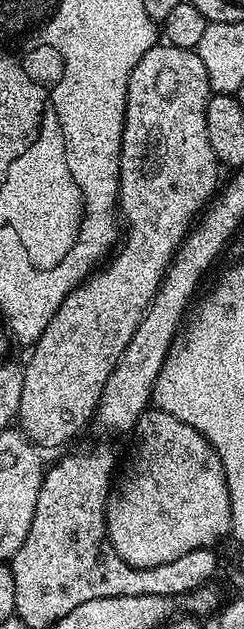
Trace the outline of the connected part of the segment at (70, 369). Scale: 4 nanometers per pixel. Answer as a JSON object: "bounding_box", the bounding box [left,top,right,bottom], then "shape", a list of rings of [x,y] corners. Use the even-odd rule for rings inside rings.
{"bounding_box":[17,45,221,448],"shape":[[[156,45],[149,49],[149,53],[145,53],[145,57],[141,57],[137,61],[137,65],[129,77],[127,108],[125,109],[123,140],[121,141],[121,157],[119,158],[118,201],[122,218],[123,215],[127,218],[127,240],[124,241],[123,248],[121,248],[122,243],[118,248],[118,251],[120,250],[119,256],[115,260],[112,258],[106,264],[106,267],[108,266],[107,271],[100,270],[98,273],[92,274],[67,294],[65,301],[61,301],[57,313],[53,313],[53,321],[49,321],[49,325],[45,325],[45,333],[41,333],[41,337],[35,342],[35,346],[30,348],[28,355],[31,356],[28,357],[27,363],[25,362],[23,367],[25,386],[21,389],[21,405],[19,406],[17,427],[35,444],[36,448],[59,447],[62,443],[69,442],[86,423],[90,424],[92,422],[102,390],[105,389],[105,383],[109,380],[109,375],[112,373],[114,366],[117,365],[121,353],[124,353],[125,347],[129,345],[130,338],[137,332],[137,327],[141,324],[143,315],[155,299],[159,286],[163,283],[163,278],[167,276],[167,268],[170,267],[172,259],[175,258],[175,251],[182,244],[183,239],[193,224],[199,219],[201,212],[211,202],[221,187],[221,178],[219,179],[221,164],[219,158],[213,153],[213,145],[209,145],[209,133],[205,129],[205,113],[207,112],[207,103],[211,100],[212,94],[209,77],[205,73],[205,65],[201,65],[201,57],[198,50],[186,51],[180,47]]]}

